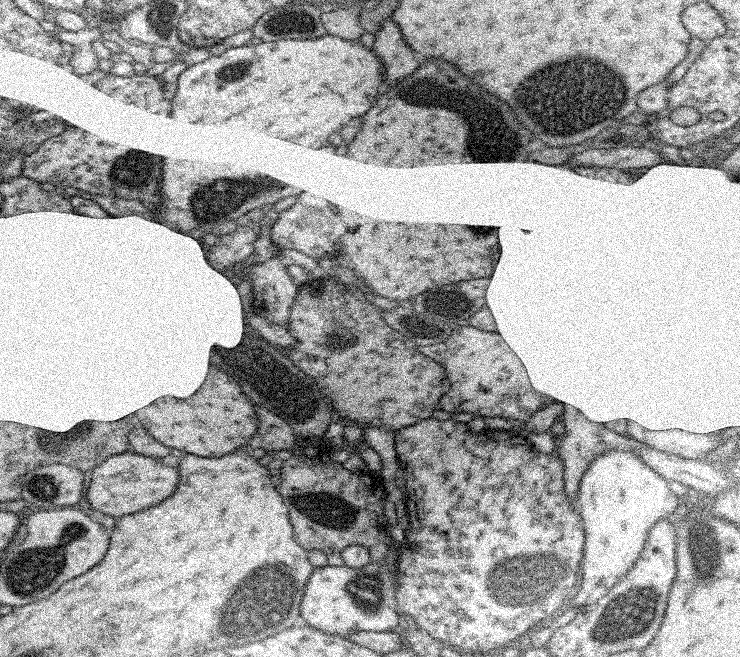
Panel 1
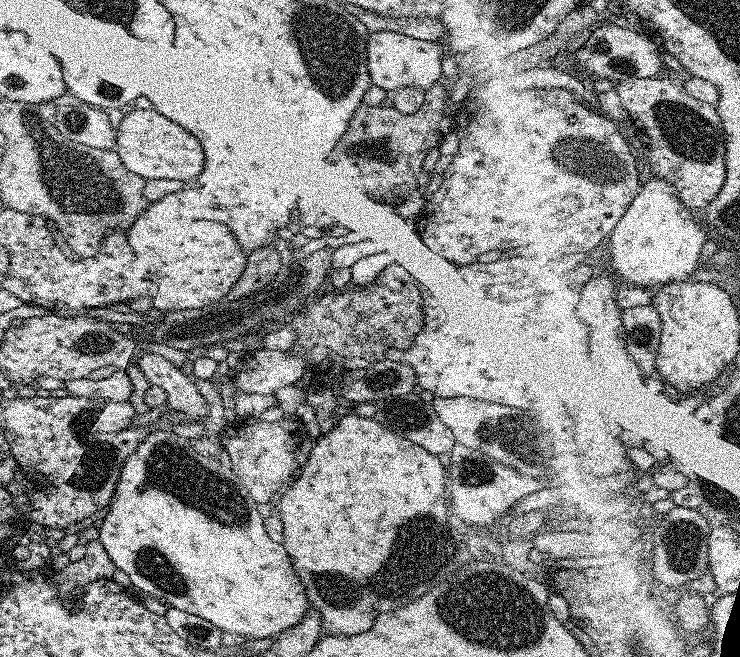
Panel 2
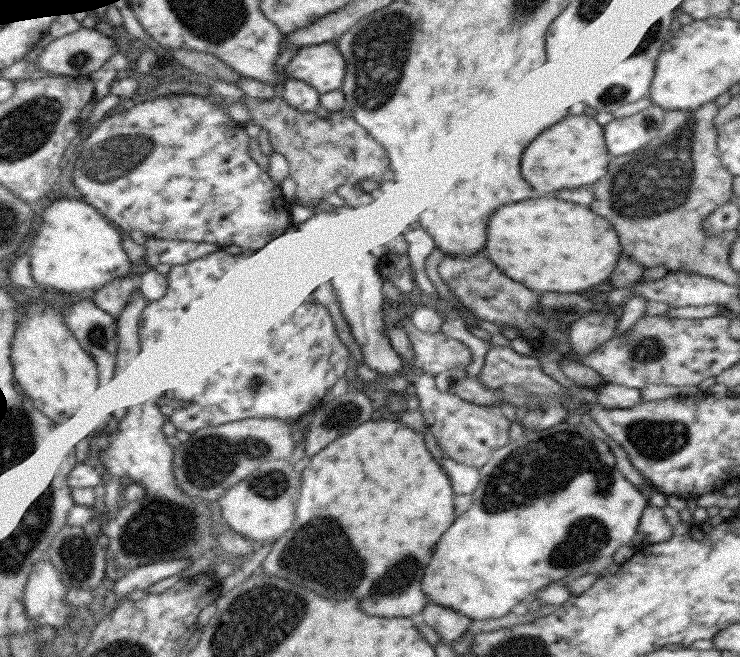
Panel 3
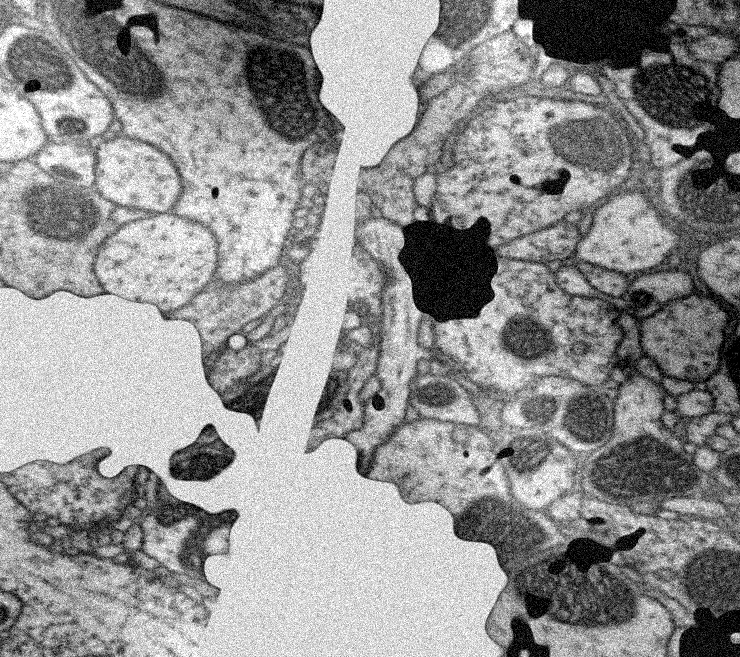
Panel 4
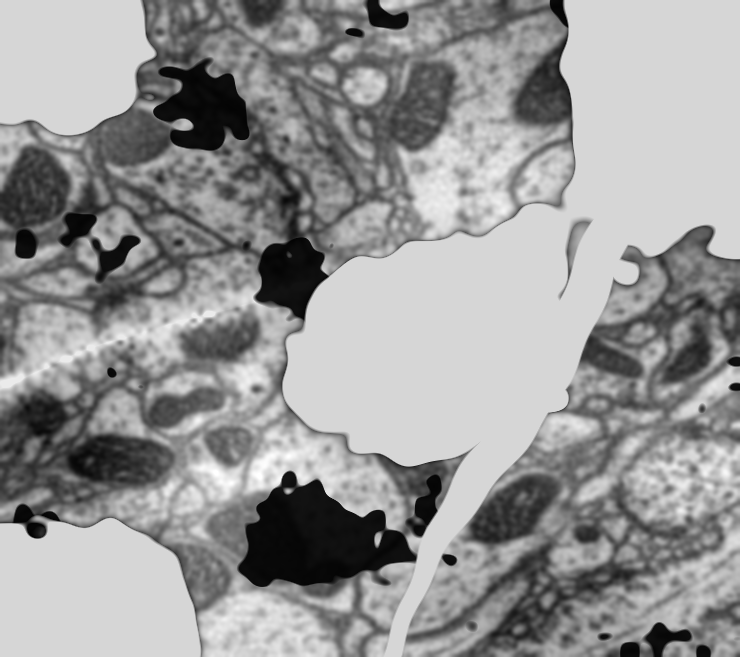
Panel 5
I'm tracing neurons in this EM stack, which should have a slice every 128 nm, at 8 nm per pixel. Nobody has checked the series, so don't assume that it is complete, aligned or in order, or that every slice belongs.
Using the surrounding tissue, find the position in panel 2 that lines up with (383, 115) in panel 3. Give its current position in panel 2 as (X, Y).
(327, 119)

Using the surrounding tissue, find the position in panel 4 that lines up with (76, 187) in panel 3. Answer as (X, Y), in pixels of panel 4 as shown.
(628, 167)

